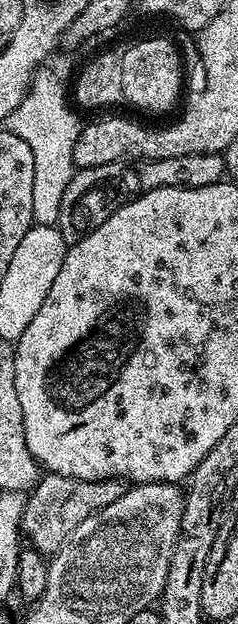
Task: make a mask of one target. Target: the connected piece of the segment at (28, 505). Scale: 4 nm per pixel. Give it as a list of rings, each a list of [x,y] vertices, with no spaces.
[[[44,474],[30,488],[23,504],[22,530],[29,538],[30,546],[36,551],[50,557],[60,551],[67,539],[94,511],[105,505],[113,505],[117,497],[127,491],[128,484],[121,479],[98,479],[97,481],[81,481],[64,475]]]

